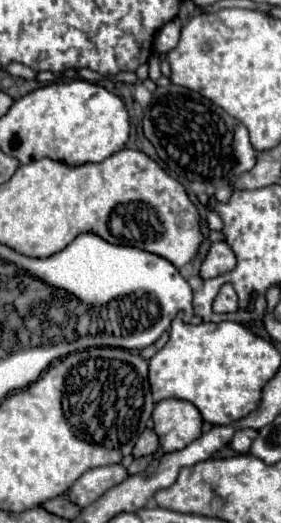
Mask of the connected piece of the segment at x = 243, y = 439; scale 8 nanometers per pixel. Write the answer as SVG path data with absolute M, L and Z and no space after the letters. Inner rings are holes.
M240 429L240 431L236 431L236 435L232 437L232 441L230 441L230 447L234 449L234 451L238 451L238 453L248 453L250 451L250 445L252 445L252 441L258 437L258 433L254 431L254 429Z

